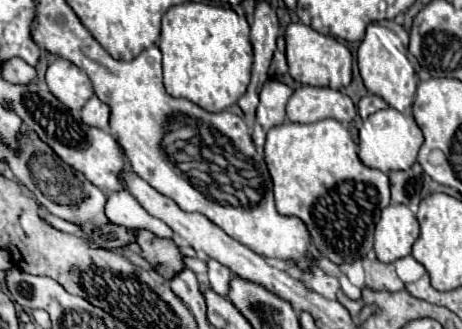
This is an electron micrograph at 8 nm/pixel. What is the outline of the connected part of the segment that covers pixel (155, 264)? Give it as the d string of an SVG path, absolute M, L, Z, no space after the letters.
M148 235L148 239L134 237L140 247L140 259L134 261L140 267L156 271L164 281L170 281L174 273L184 269L184 255L180 253L174 239L160 239L156 235Z

